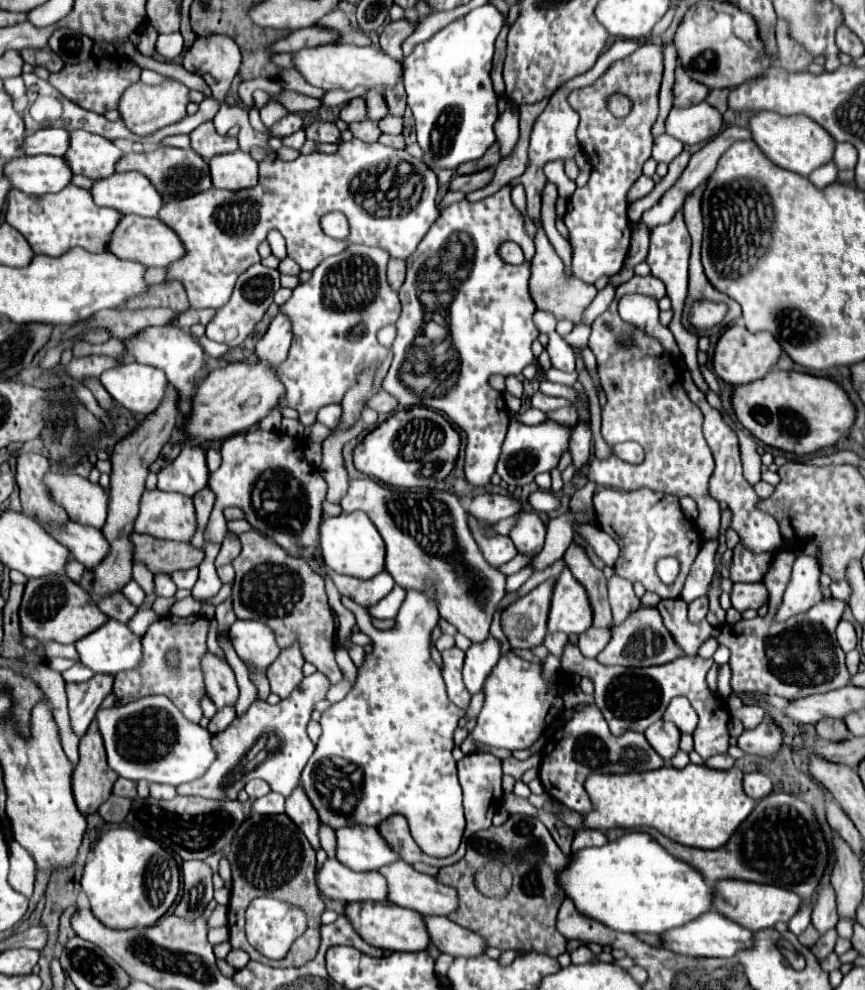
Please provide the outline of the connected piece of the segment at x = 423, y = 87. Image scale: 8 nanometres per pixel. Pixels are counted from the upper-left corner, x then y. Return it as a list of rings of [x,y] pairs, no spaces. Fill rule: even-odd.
[[[482,5],[472,9],[468,15],[452,21],[442,31],[438,31],[432,39],[416,45],[414,53],[404,59],[404,87],[408,93],[408,107],[416,119],[416,137],[418,145],[424,151],[422,161],[432,169],[452,169],[466,161],[480,159],[486,149],[496,141],[494,123],[498,119],[496,93],[490,81],[492,57],[494,57],[494,41],[502,29],[502,15],[494,5]]]

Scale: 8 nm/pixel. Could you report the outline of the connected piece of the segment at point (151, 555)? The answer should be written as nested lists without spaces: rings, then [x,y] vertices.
[[[132,533],[130,541],[134,545],[134,563],[144,563],[154,575],[198,567],[204,559],[204,551],[192,549],[190,543],[158,543],[158,539],[138,533]]]

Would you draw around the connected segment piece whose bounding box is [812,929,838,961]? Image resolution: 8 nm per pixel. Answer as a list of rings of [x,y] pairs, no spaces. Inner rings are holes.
[[[836,929],[834,931],[828,931],[828,935],[824,935],[824,937],[820,937],[818,941],[816,941],[816,945],[812,947],[812,953],[814,953],[814,957],[818,959],[818,961],[824,961],[832,951],[834,951],[834,945],[836,945],[836,939],[838,939],[838,935],[836,935]]]

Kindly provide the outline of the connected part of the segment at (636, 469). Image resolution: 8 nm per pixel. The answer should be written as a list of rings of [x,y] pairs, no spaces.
[[[634,275],[628,283],[622,283],[616,289],[616,297],[610,303],[608,311],[604,311],[592,323],[592,335],[590,335],[588,345],[598,359],[598,377],[600,377],[602,389],[604,389],[606,399],[608,399],[608,403],[602,409],[602,437],[604,437],[604,441],[608,443],[610,449],[616,443],[636,441],[644,447],[646,459],[640,465],[630,465],[630,463],[624,463],[622,459],[618,459],[614,455],[614,451],[606,459],[594,457],[588,465],[588,481],[596,483],[598,487],[616,487],[616,489],[624,489],[624,491],[646,487],[650,491],[670,493],[674,497],[690,497],[690,499],[696,501],[698,511],[700,511],[700,515],[696,519],[698,529],[702,531],[702,535],[706,539],[716,537],[718,527],[720,527],[720,505],[708,493],[708,481],[710,481],[710,475],[714,471],[714,459],[712,459],[710,447],[706,445],[706,441],[702,437],[702,411],[688,399],[688,395],[682,387],[680,369],[678,369],[676,361],[672,359],[672,355],[662,347],[662,343],[656,337],[648,335],[646,331],[642,331],[642,329],[620,319],[618,299],[626,293],[636,293],[636,291],[642,291],[642,295],[654,297],[658,301],[666,295],[664,283],[660,279],[656,279],[654,275],[646,275],[646,277]]]

